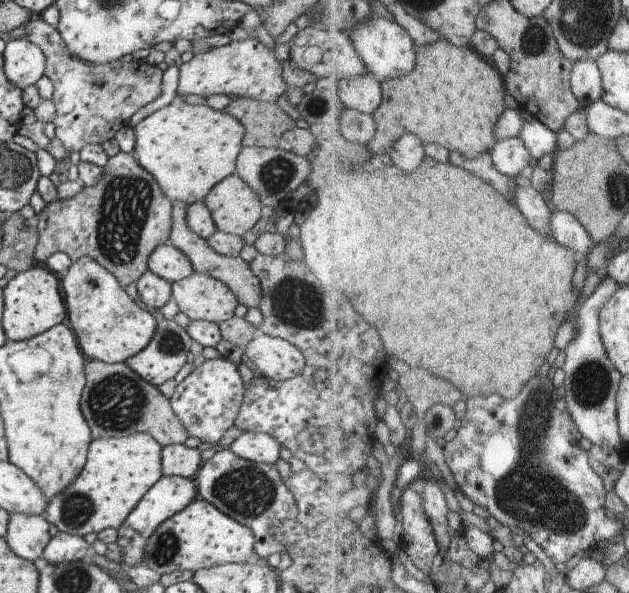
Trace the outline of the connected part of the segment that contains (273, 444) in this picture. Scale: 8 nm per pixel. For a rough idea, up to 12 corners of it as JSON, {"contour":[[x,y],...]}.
{"contour":[[248,431],[229,449],[240,458],[274,465],[282,446]]}

